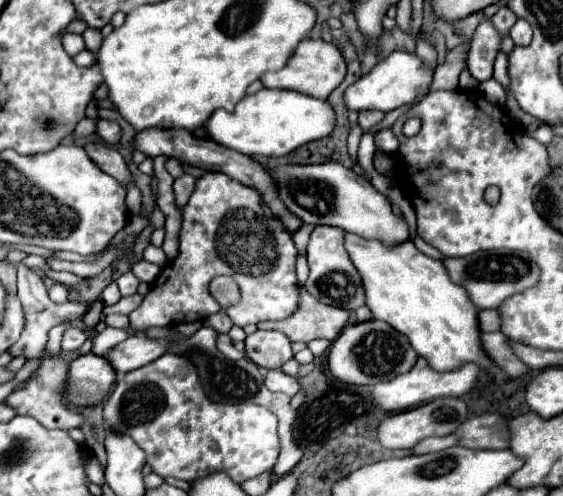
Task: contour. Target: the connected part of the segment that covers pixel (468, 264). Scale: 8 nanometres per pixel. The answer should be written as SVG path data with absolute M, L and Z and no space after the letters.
M508 249L496 251L478 251L466 257L446 257L444 267L454 283L466 289L470 301L478 309L496 309L508 297L522 293L528 287L534 287L540 279L538 265L526 259L522 253L514 253Z

